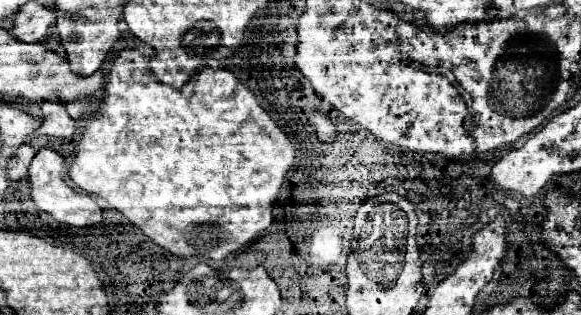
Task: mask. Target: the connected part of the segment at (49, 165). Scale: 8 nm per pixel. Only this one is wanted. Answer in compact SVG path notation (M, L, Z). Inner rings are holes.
M40 149L36 157L32 159L32 165L28 169L28 179L32 185L32 199L36 201L40 211L50 213L56 221L72 225L72 227L88 227L98 223L96 199L86 193L78 193L76 189L68 185L68 165L64 163L64 157L60 157L58 151Z

